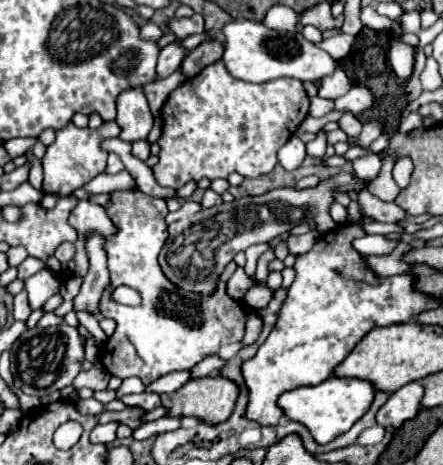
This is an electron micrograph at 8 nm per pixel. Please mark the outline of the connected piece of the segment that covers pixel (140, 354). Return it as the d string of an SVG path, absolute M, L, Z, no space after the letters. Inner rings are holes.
M140 189L112 191L108 217L116 225L116 233L106 237L106 257L112 285L100 301L100 315L116 321L116 331L106 339L100 349L100 363L114 377L138 377L144 385L150 385L162 375L172 371L188 371L208 355L216 355L220 345L242 341L246 313L226 293L226 281L236 271L236 263L230 261L224 273L218 277L216 289L210 295L178 289L166 279L158 265L158 253L168 239L164 217L168 213L166 201L148 197ZM120 285L128 285L142 295L138 307L122 305L112 299L112 291Z

